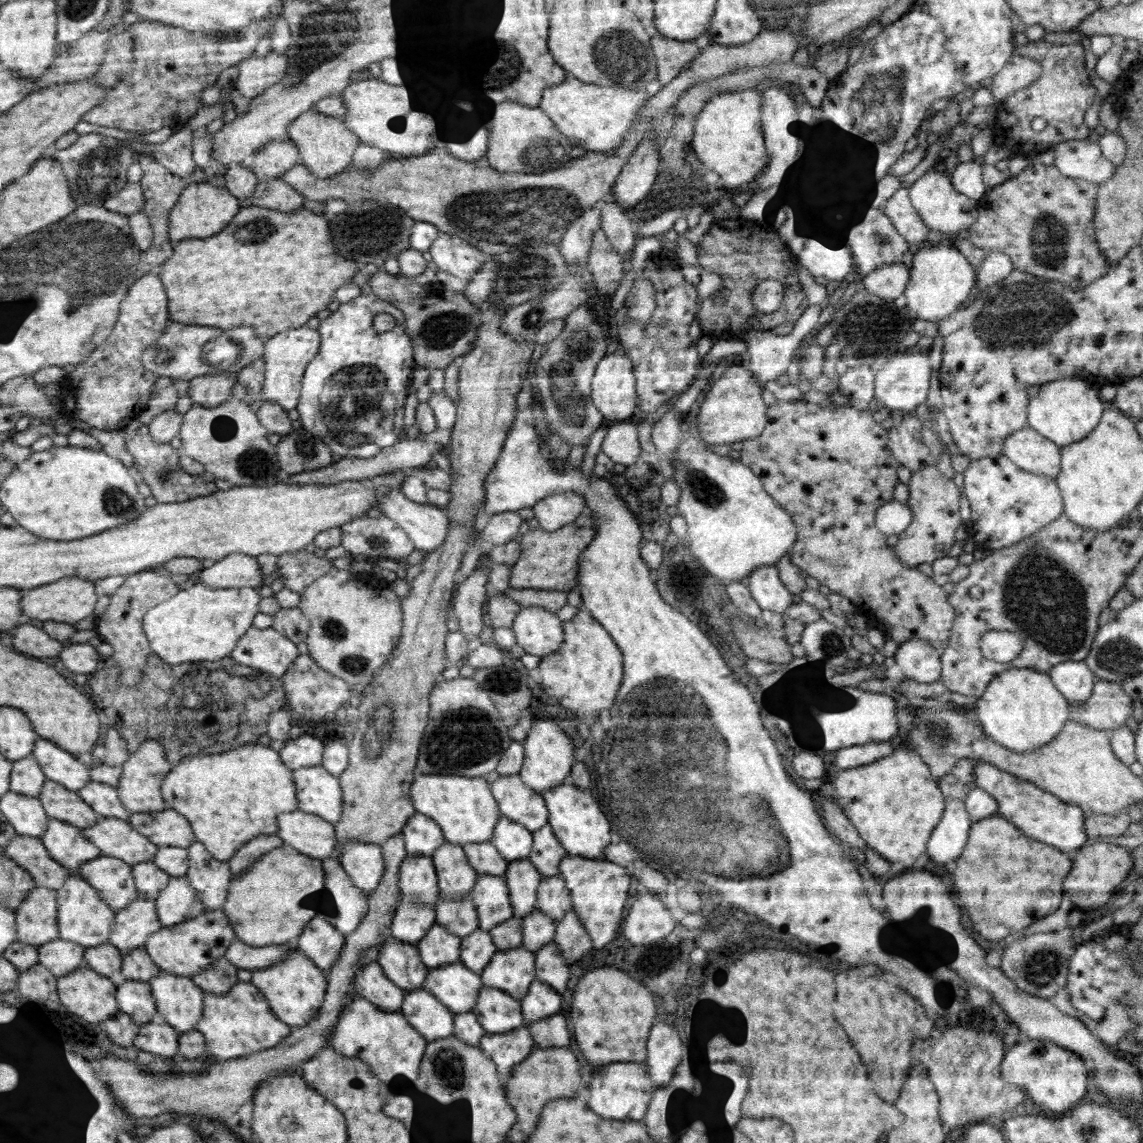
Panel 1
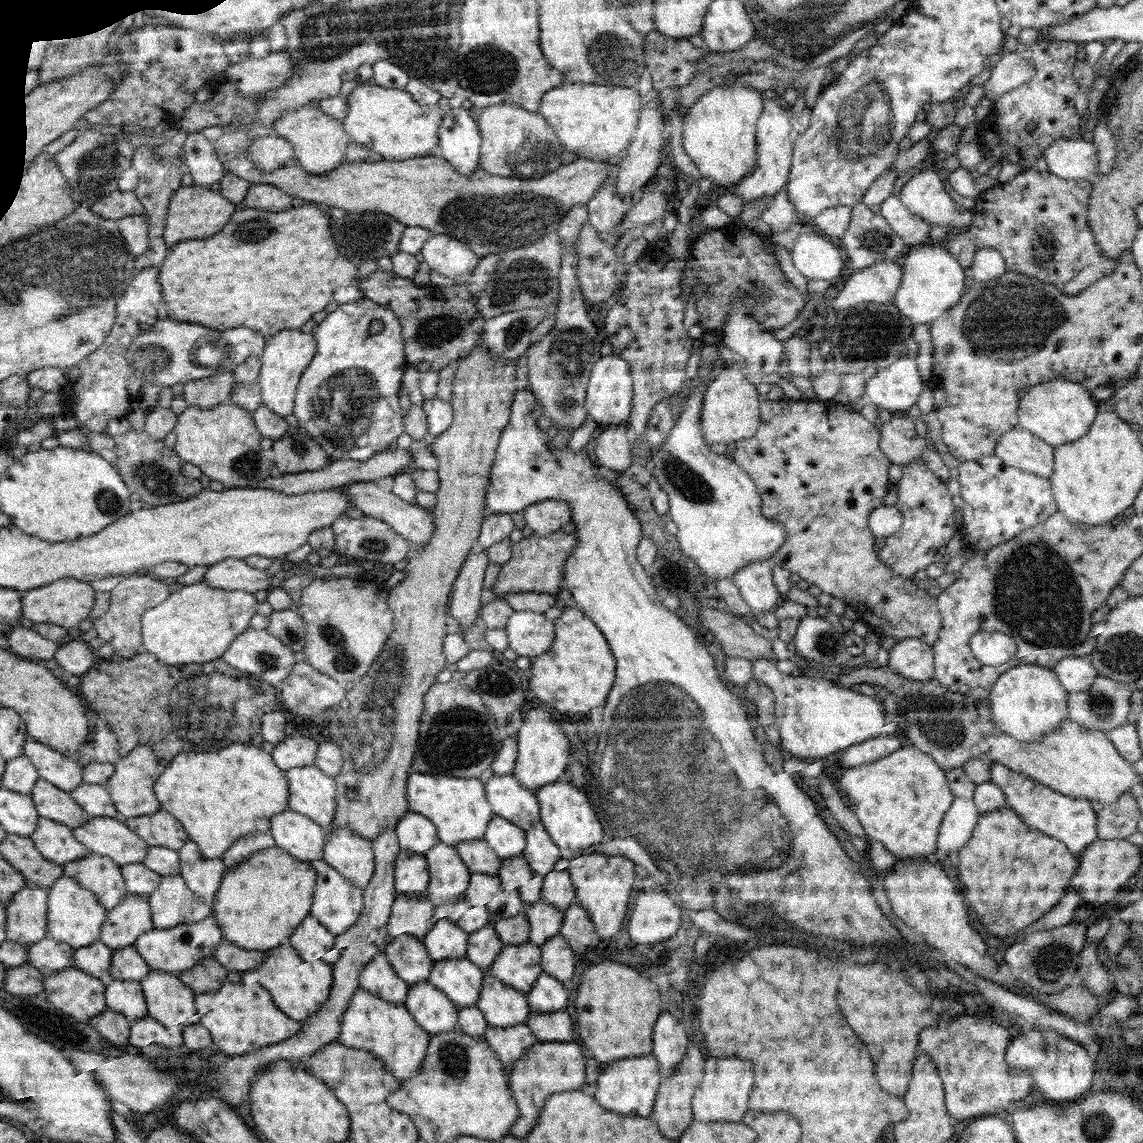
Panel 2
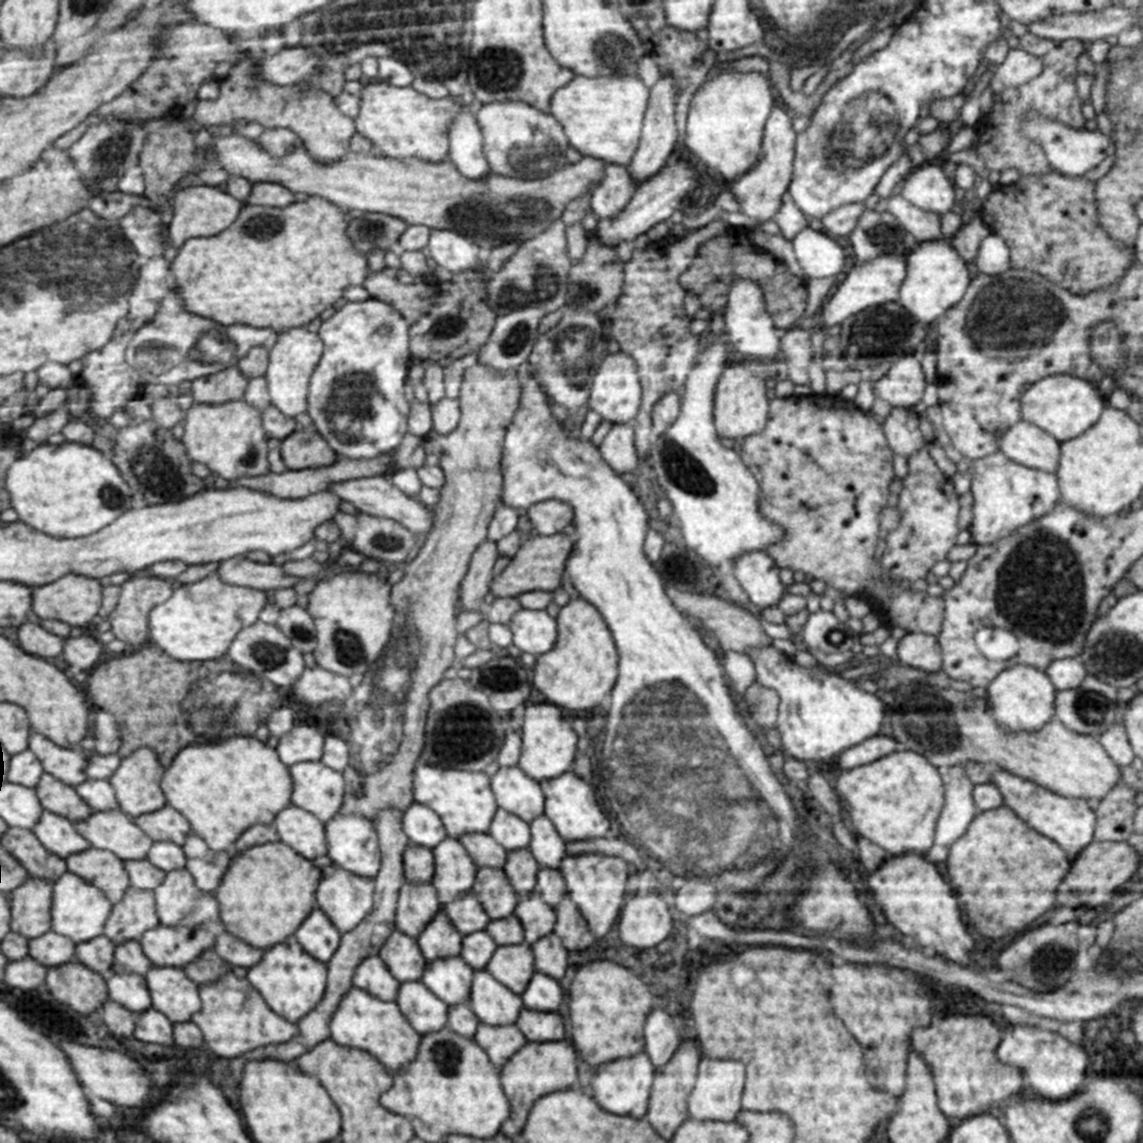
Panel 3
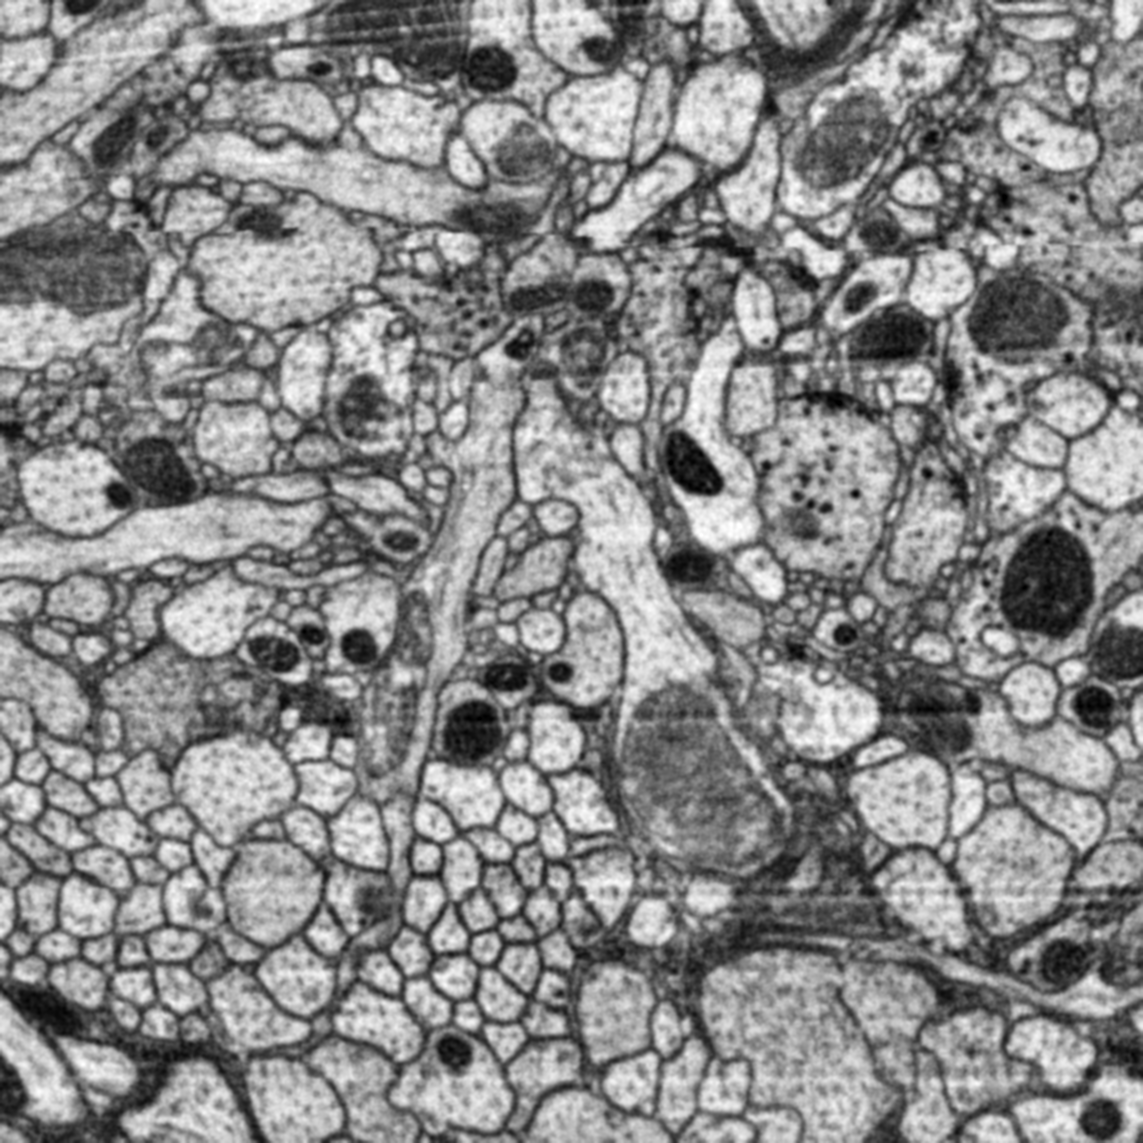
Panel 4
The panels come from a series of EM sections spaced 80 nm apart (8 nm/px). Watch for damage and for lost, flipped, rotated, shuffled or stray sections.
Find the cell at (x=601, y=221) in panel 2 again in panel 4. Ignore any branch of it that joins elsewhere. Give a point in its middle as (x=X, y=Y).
(x=607, y=179)

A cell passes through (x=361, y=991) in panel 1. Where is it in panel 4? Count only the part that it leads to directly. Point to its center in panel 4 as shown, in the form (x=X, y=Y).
(x=376, y=967)

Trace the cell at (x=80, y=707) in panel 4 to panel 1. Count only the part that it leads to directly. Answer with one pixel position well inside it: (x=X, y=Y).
(x=63, y=716)

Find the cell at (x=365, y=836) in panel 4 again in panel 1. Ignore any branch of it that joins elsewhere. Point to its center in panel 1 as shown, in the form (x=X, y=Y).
(x=364, y=862)

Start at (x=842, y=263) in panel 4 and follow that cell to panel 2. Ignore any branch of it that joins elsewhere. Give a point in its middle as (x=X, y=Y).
(x=816, y=259)

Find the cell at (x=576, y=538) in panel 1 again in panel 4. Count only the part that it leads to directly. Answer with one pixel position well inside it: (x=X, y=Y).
(x=542, y=567)

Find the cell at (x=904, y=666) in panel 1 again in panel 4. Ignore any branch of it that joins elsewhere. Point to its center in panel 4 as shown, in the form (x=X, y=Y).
(x=932, y=647)

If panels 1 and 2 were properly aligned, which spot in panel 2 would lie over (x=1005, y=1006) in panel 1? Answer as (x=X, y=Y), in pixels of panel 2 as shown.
(x=1011, y=1003)

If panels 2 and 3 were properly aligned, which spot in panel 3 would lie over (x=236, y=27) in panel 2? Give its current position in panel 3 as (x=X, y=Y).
(x=242, y=24)

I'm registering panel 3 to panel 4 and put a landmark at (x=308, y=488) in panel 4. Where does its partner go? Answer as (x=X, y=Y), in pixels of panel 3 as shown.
(x=299, y=488)

